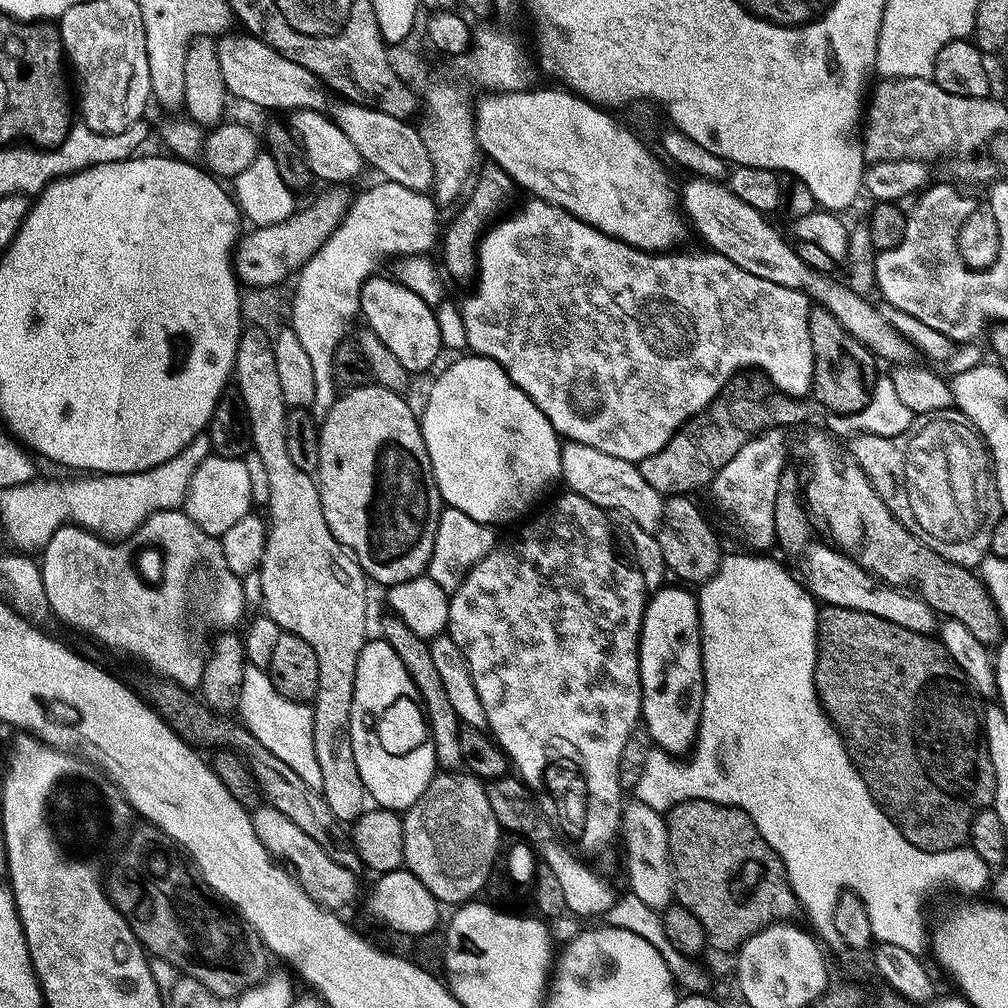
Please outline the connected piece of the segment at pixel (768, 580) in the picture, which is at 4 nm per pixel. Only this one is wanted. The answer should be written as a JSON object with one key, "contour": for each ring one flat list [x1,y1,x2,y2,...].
{"contour":[[747,551,736,552,733,556,725,555,720,561,716,573,698,588,698,603,700,606,700,653,704,663,704,709,700,711,700,729,696,732,696,743,687,759,669,756,661,748,652,747,646,758,646,766,642,769,642,778,638,778,634,789,635,799,646,802,653,810,667,813,678,802,687,800,709,800,715,804,728,804,732,808,741,808,758,826,758,834,766,838,773,850,782,858,784,869,788,875,790,886,796,895,797,905,808,915,811,927,821,941,837,939,834,918,834,906,841,892,847,890,864,903,866,914,870,918,872,935,881,944,902,946,902,950,923,953,926,948,926,928,924,932,924,903,935,888,949,884,956,892,974,894,987,889,992,877,992,866,985,862,971,845,955,847,954,850,927,852,910,843,893,824,892,819,881,808,870,806,873,803,866,782,858,774,858,770,848,757,848,749,840,742,836,726,828,718,820,697,816,695,816,614,817,601,811,592,804,587,799,579,796,580,776,560,771,560,768,554,749,554]]}

